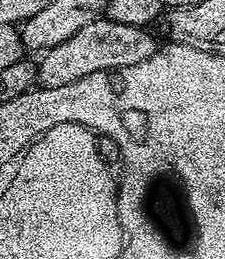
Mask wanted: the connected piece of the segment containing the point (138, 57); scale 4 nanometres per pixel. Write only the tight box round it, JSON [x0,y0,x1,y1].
[37,17,159,89]

